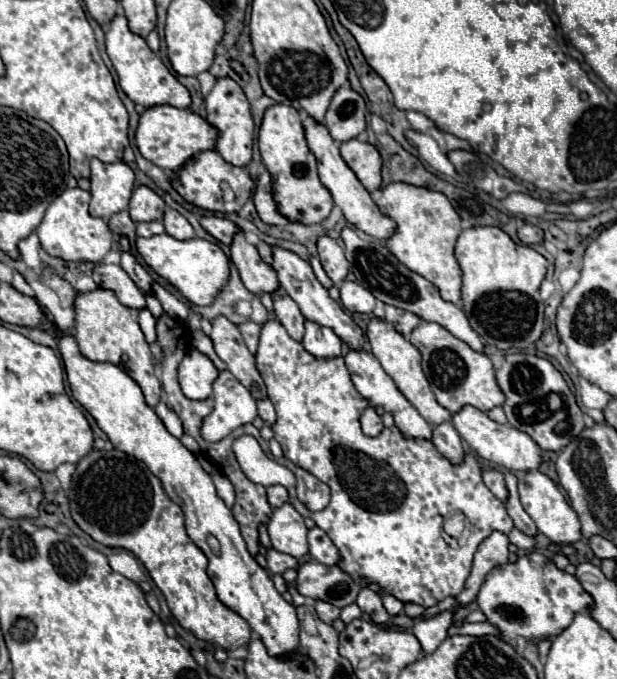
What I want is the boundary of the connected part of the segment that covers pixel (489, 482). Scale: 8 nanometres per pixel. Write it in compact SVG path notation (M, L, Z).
M488 469L488 471L482 473L482 479L484 479L486 487L494 493L494 497L498 497L502 503L506 503L508 491L506 491L506 485L504 485L504 475L496 469Z

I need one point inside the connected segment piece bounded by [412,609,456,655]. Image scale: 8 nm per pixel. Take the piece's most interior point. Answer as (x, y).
(429, 632)

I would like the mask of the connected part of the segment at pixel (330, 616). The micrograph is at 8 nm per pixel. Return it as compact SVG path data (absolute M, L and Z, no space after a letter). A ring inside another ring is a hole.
M316 601L314 609L316 609L318 617L320 617L324 623L328 623L328 625L340 617L340 609L334 607L334 605L330 605L330 603L324 603L324 601Z

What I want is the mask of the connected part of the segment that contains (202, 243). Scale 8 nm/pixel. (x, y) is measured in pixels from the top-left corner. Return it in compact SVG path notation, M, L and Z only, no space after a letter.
M166 233L152 235L148 239L136 237L136 251L142 255L144 263L154 273L158 273L158 277L168 281L182 293L182 297L186 297L194 305L210 305L230 277L228 257L216 243L210 243L206 239L194 237L188 241L178 241Z

